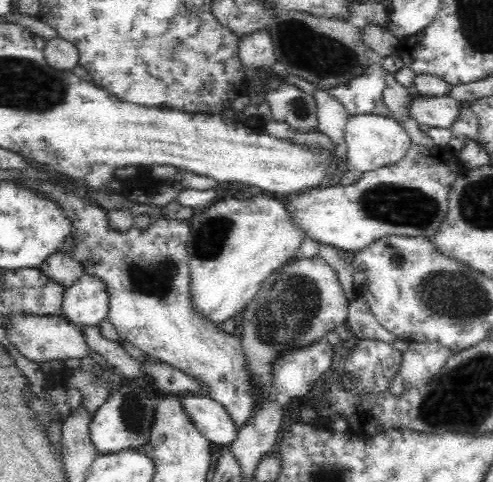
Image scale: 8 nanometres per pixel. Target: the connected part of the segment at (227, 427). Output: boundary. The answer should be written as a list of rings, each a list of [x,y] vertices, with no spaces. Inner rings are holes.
[[[181,395],[184,409],[194,426],[212,444],[230,447],[236,440],[237,428],[230,413],[216,399]]]

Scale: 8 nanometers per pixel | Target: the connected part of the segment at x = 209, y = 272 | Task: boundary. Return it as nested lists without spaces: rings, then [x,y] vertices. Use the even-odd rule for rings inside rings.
[[[258,194],[258,196],[248,196],[248,198],[242,198],[242,202],[238,202],[238,200],[222,200],[222,202],[216,202],[216,204],[211,203],[203,212],[204,214],[200,214],[200,216],[193,215],[188,220],[191,229],[187,241],[190,264],[190,305],[192,305],[192,311],[194,311],[199,318],[209,320],[209,323],[213,324],[213,326],[221,326],[226,320],[234,318],[234,316],[237,316],[247,308],[250,300],[252,300],[258,293],[258,290],[260,290],[261,282],[264,279],[267,279],[280,266],[292,262],[292,260],[299,255],[300,246],[306,237],[289,222],[289,214],[287,214],[285,208],[276,199],[270,196],[260,196],[260,194]]]

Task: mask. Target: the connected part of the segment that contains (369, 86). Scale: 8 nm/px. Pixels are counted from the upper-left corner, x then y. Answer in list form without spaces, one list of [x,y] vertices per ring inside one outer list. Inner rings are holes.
[[[379,62],[370,64],[362,76],[352,78],[348,84],[328,90],[344,105],[349,116],[358,116],[358,114],[389,116],[388,108],[381,102],[381,92],[386,86],[386,76],[370,74],[372,66],[376,64]]]

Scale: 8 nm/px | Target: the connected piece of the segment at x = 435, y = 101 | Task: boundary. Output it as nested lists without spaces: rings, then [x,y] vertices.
[[[415,93],[415,98],[410,104],[410,113],[418,124],[450,129],[460,118],[460,104],[447,95],[430,98]]]

